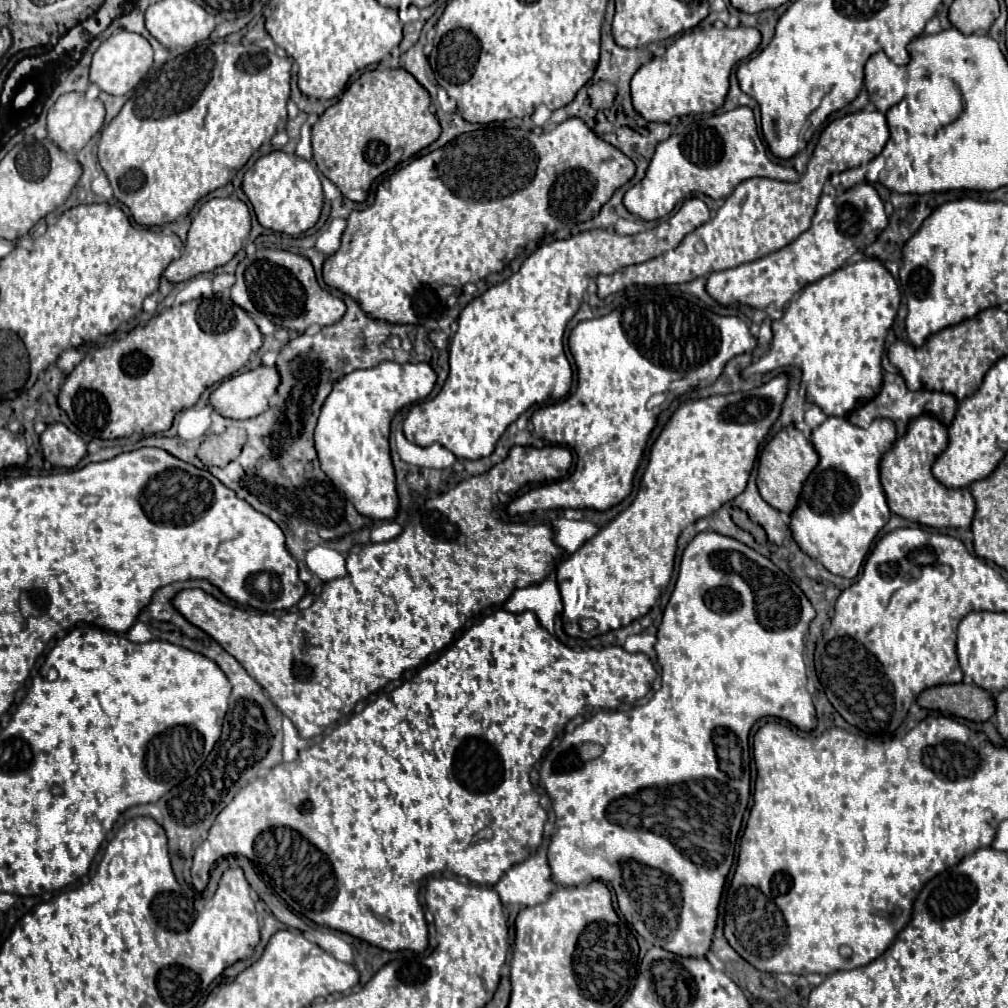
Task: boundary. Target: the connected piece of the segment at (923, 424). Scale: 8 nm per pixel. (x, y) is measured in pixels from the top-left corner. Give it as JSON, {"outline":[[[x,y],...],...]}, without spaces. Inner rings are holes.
{"outline":[[[921,415],[913,419],[907,427],[907,433],[899,437],[893,447],[881,457],[879,477],[887,497],[887,505],[893,513],[903,519],[927,525],[927,527],[963,527],[969,529],[975,515],[975,501],[969,489],[949,489],[933,477],[932,465],[935,457],[947,449],[947,427],[931,417]]]}

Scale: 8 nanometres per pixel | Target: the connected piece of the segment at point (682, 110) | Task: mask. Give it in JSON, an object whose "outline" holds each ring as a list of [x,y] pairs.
{"outline":[[[711,27],[711,29],[691,29],[685,31],[675,39],[675,43],[667,49],[667,53],[659,59],[649,61],[643,65],[635,77],[631,79],[631,97],[633,97],[633,107],[639,115],[643,115],[647,121],[661,121],[667,123],[671,117],[681,117],[689,113],[713,113],[717,111],[729,91],[729,73],[733,65],[747,55],[751,55],[761,43],[761,33],[753,27]]]}

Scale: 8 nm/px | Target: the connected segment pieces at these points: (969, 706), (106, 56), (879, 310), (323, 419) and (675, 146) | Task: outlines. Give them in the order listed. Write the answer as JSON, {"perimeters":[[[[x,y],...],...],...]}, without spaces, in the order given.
{"perimeters":[[[[937,685],[917,697],[919,707],[969,721],[987,721],[995,713],[993,695],[977,685]]],[[[121,29],[119,33],[115,33],[107,41],[103,41],[101,47],[95,51],[89,79],[91,79],[91,83],[99,85],[103,91],[107,91],[111,95],[125,95],[143,79],[143,75],[151,69],[151,65],[153,65],[151,43],[139,33]]],[[[863,259],[853,265],[845,265],[835,273],[807,285],[785,309],[783,317],[773,321],[773,341],[769,353],[747,367],[747,375],[767,373],[777,367],[795,365],[801,369],[803,385],[807,391],[807,401],[821,407],[829,417],[845,417],[857,407],[871,401],[883,383],[881,355],[885,347],[887,331],[899,311],[899,289],[891,273],[877,259]]],[[[383,361],[377,367],[361,369],[339,379],[329,397],[321,407],[321,415],[315,427],[315,449],[321,461],[321,469],[333,481],[337,489],[341,489],[347,499],[355,505],[355,509],[371,519],[393,519],[397,513],[397,491],[395,491],[395,471],[389,455],[389,423],[391,413],[399,411],[405,405],[411,405],[419,399],[425,399],[435,387],[435,371],[427,363],[393,363]]],[[[737,107],[733,111],[727,111],[723,115],[711,115],[711,117],[703,117],[699,121],[695,121],[693,125],[689,125],[687,129],[683,129],[681,133],[673,133],[667,141],[657,145],[657,151],[649,163],[647,175],[641,183],[633,185],[625,197],[623,203],[625,207],[639,215],[645,221],[655,221],[665,217],[667,213],[673,211],[673,207],[691,197],[693,193],[703,193],[709,195],[711,199],[725,199],[741,181],[751,179],[751,177],[769,177],[769,179],[777,179],[777,181],[799,181],[799,173],[793,167],[783,167],[773,163],[767,157],[765,145],[757,133],[757,125],[755,125],[755,117],[753,111],[749,107]]]]}

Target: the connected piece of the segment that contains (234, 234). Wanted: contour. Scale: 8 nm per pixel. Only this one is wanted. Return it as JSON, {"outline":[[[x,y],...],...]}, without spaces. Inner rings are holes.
{"outline":[[[225,197],[225,199],[205,201],[201,205],[197,217],[191,223],[183,255],[179,259],[175,259],[173,263],[169,263],[169,267],[165,269],[163,275],[171,283],[183,283],[199,273],[207,273],[217,267],[223,267],[243,247],[245,239],[249,237],[249,231],[251,231],[251,213],[249,213],[249,207],[241,199]]]}

